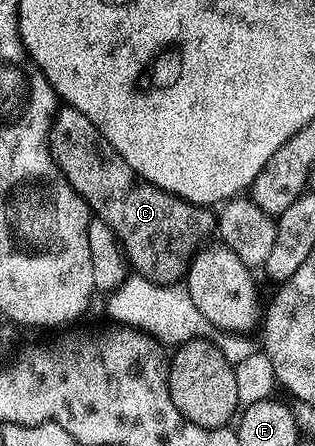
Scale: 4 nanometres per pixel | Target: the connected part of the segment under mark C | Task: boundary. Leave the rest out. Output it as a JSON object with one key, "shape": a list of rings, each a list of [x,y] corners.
{"shape":[[[63,104],[56,109],[47,144],[51,147],[51,157],[56,166],[71,187],[87,202],[92,215],[105,220],[105,224],[113,228],[117,240],[123,245],[123,253],[127,255],[130,269],[166,286],[178,283],[187,273],[191,255],[212,237],[217,226],[216,215],[208,207],[195,206],[184,198],[178,198],[175,194],[149,184],[140,174],[133,172],[133,168],[129,168],[129,164],[125,164],[125,160],[115,151],[113,144],[109,144],[102,132],[85,115],[77,112],[77,108]]]}

